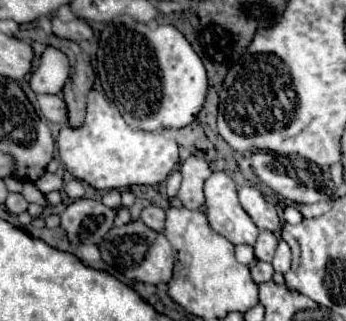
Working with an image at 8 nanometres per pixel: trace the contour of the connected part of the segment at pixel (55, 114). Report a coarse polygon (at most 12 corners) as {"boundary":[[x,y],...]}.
{"boundary":[[38,95],[42,115],[50,123],[66,123],[60,95]]}

